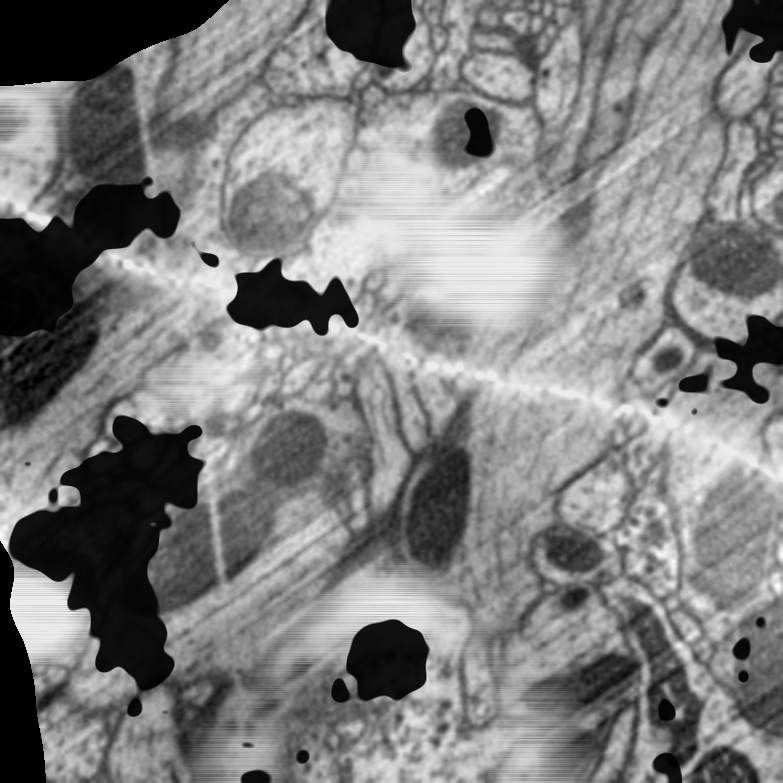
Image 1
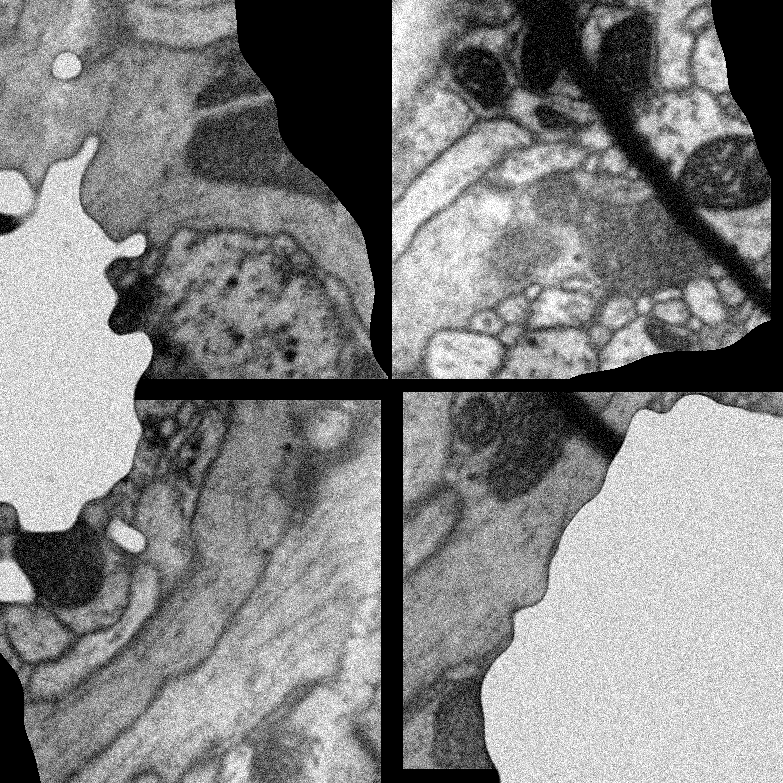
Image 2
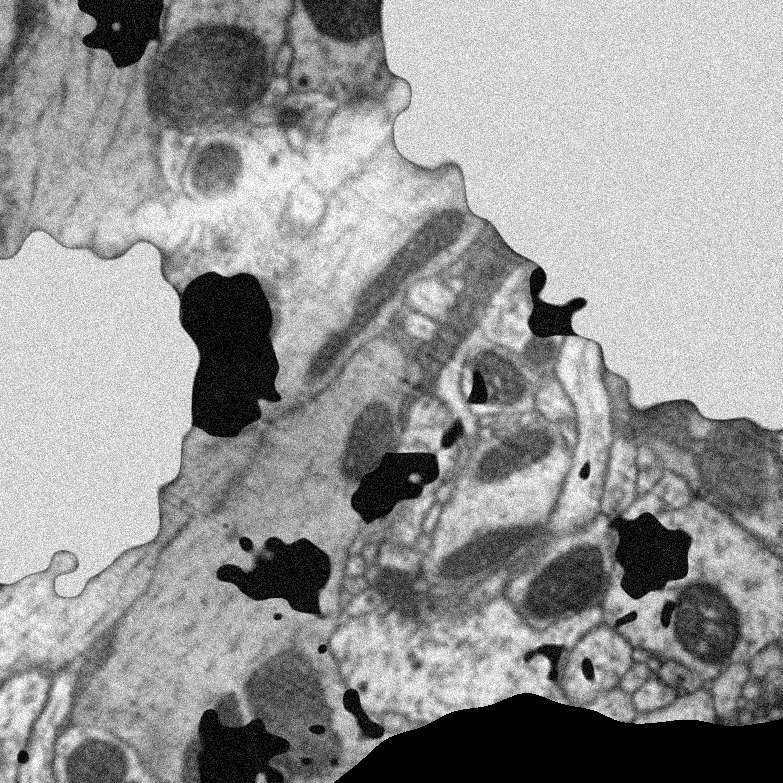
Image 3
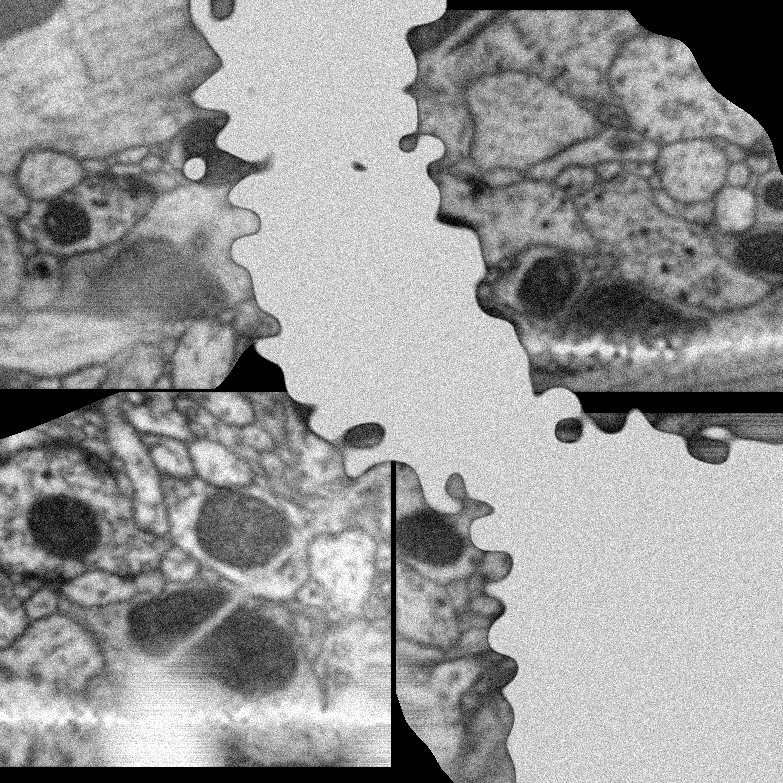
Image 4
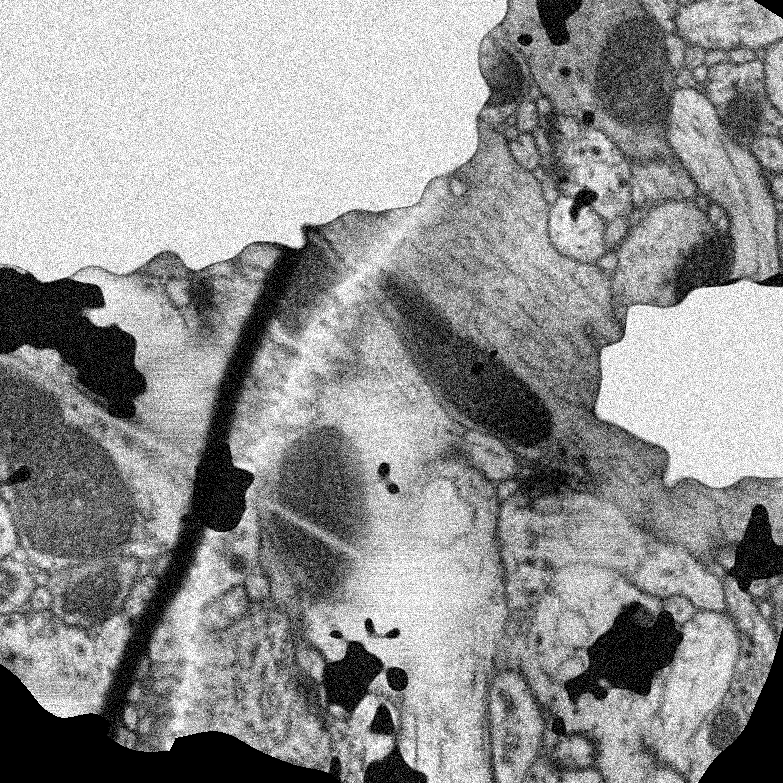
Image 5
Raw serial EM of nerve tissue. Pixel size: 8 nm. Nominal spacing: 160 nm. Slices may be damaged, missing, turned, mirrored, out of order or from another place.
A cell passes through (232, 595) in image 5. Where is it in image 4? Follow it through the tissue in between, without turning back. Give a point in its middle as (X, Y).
(149, 515)

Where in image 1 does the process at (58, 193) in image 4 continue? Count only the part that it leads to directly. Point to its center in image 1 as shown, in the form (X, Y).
(598, 503)

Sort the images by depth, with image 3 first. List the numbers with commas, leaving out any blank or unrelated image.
3, 2, 1, 4, 5

